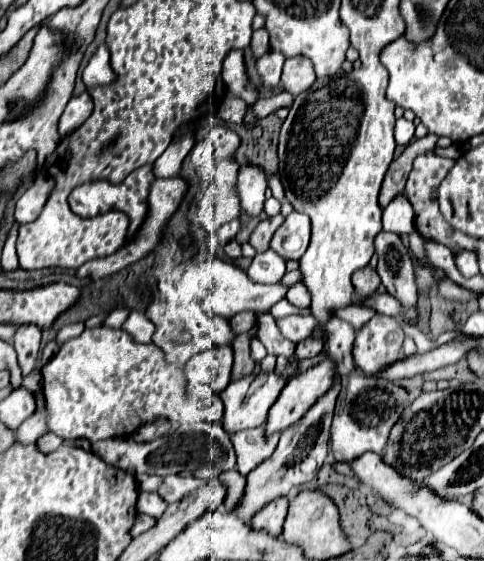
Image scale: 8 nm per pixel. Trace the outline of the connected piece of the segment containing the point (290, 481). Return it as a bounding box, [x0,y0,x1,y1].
[233,383,341,525]

